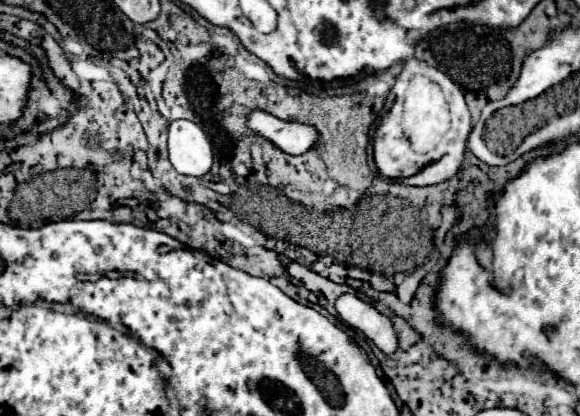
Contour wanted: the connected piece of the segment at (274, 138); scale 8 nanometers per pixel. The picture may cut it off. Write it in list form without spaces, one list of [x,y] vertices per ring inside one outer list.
[[[263,110],[253,112],[247,124],[257,134],[271,140],[279,150],[287,154],[303,154],[309,148],[313,148],[315,142],[319,140],[319,132],[315,126],[299,124],[299,122],[283,122]]]

